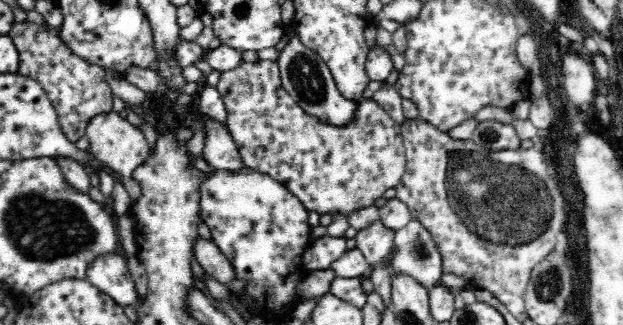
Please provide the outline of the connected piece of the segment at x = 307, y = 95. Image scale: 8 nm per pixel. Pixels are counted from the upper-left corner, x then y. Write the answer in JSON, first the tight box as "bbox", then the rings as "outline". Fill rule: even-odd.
{"bbox":[278,33,358,126],"outline":[[[287,33],[291,39],[279,53],[278,67],[280,70],[283,89],[309,115],[317,117],[321,122],[342,126],[353,121],[358,102],[343,97],[335,84],[329,67],[322,61],[322,57],[315,51],[303,46],[295,33]]]}

